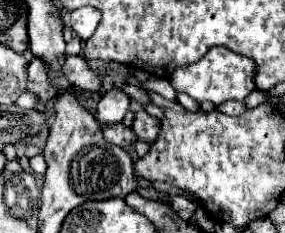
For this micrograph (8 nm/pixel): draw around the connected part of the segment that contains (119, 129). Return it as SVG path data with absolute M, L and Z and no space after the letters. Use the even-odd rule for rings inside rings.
M98 122L102 132L104 132L104 138L116 146L128 146L128 144L134 144L136 142L136 134L132 132L132 128L126 128L122 122L118 124L102 124Z

